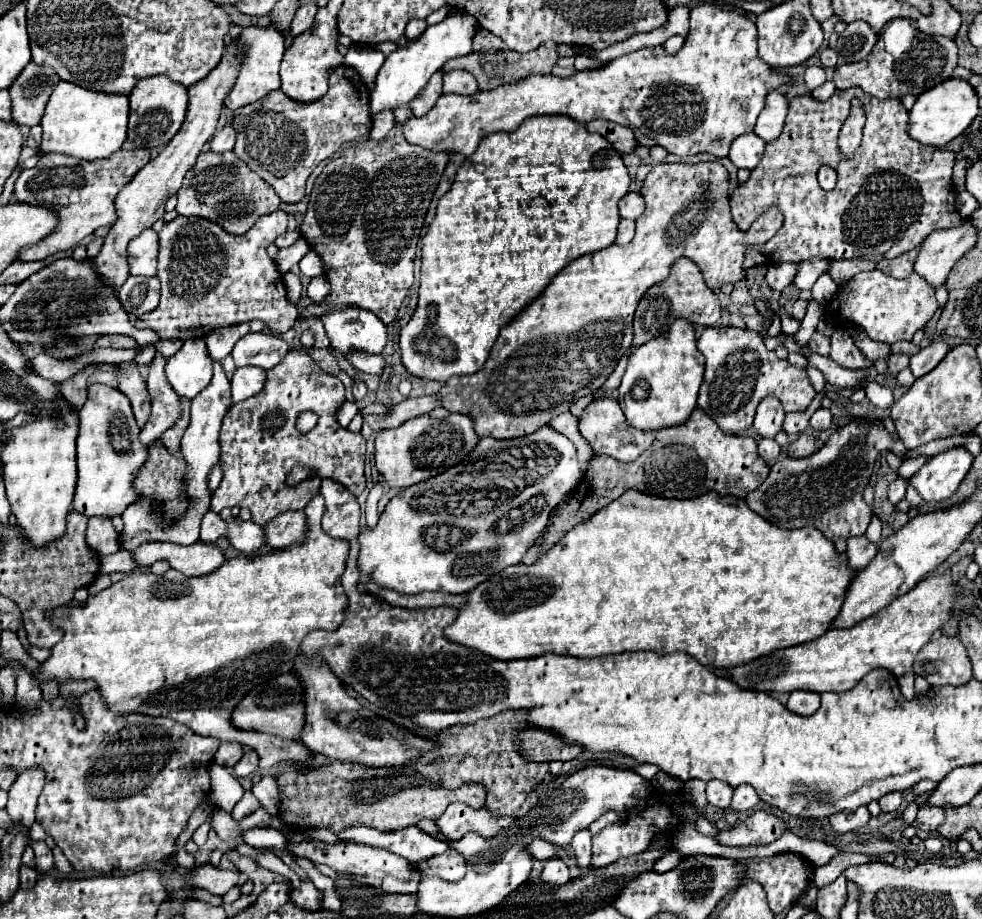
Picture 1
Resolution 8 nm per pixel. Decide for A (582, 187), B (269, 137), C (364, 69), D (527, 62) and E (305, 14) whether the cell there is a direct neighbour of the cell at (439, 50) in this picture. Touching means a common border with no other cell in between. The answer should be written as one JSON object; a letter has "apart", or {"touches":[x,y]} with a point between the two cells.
{"A":"apart","B":{"touches":[369,103]},"C":{"touches":[380,68]},"D":{"touches":[447,62]},"E":"apart"}

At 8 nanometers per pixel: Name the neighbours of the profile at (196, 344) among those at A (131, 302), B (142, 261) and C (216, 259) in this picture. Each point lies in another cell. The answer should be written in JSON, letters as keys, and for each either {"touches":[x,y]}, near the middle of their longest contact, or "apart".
{"A":"apart","B":"apart","C":{"touches":[194,337]}}

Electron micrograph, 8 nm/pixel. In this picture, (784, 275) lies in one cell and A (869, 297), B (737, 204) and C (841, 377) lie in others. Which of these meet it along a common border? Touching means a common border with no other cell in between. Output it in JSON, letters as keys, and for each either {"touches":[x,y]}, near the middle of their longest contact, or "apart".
{"A":"apart","B":{"touches":[784,262]},"C":"apart"}

